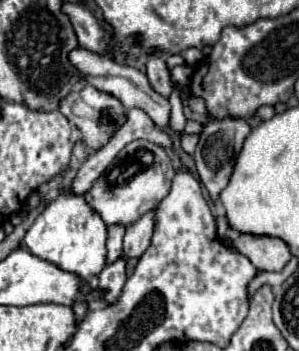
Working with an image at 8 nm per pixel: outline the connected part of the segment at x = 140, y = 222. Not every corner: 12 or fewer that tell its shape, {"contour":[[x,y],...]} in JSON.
{"contour":[[155,211],[127,227],[123,253],[141,257],[151,243]]}

